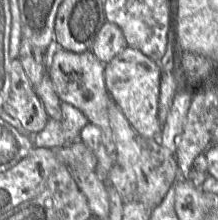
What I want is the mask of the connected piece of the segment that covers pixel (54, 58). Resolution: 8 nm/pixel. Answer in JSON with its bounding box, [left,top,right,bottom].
[45,45,117,162]

